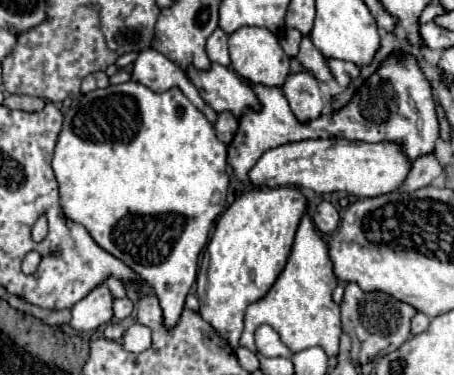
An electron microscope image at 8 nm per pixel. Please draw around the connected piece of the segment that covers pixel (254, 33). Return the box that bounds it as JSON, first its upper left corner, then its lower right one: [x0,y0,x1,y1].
[229,26,289,86]

